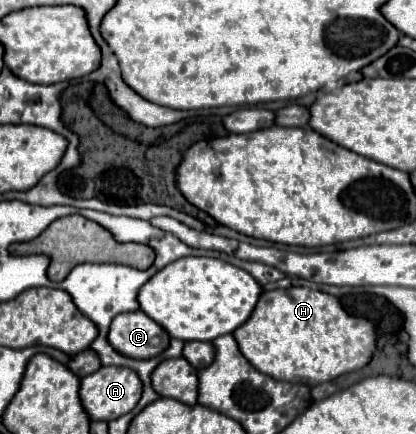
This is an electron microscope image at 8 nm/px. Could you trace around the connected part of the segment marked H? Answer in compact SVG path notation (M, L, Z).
M313 288L263 292L253 314L233 332L233 338L241 354L259 372L275 380L307 386L363 368L375 348L375 332L369 320L347 314L335 296Z

